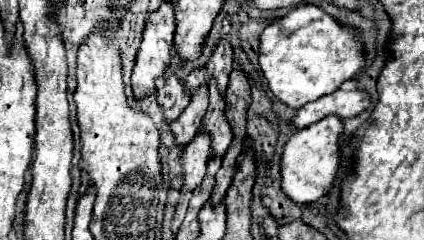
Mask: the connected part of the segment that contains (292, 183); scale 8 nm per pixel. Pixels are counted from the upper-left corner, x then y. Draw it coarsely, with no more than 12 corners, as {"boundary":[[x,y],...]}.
{"boundary":[[326,116],[282,148],[282,192],[320,200],[338,170],[342,120]]}

